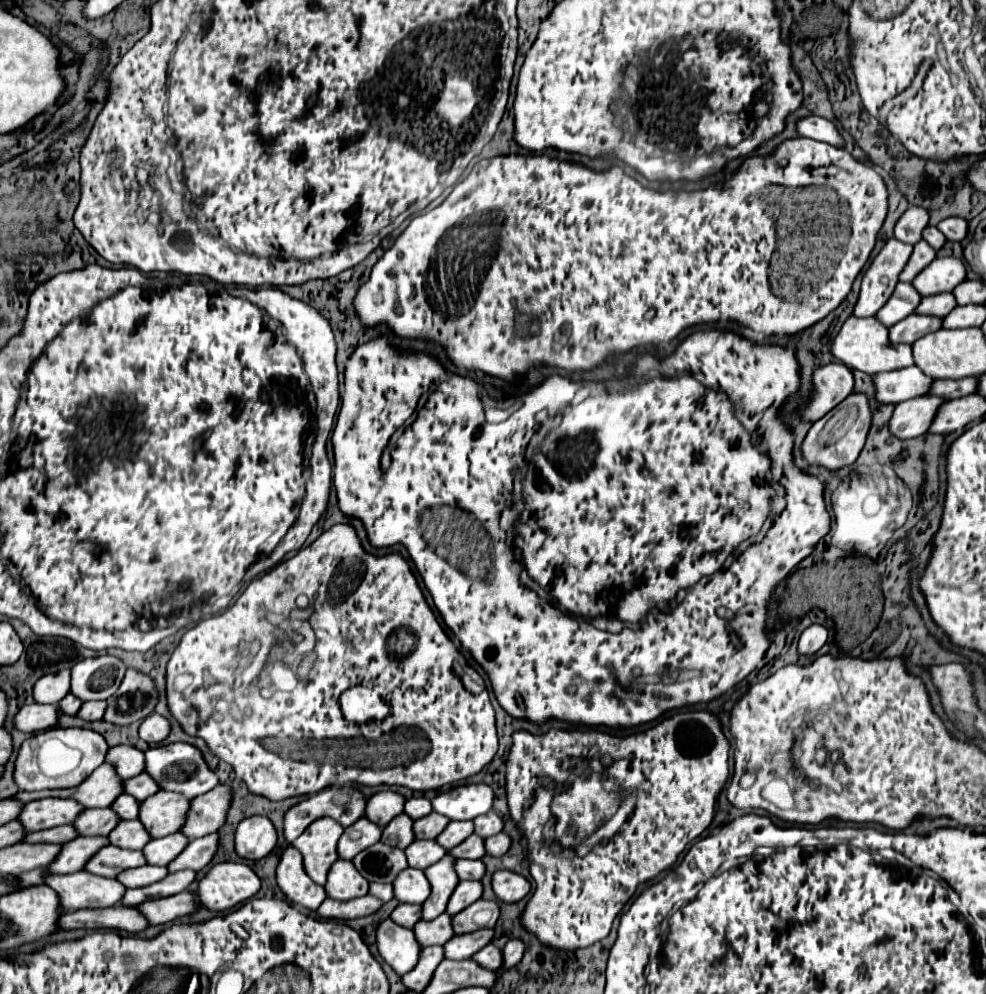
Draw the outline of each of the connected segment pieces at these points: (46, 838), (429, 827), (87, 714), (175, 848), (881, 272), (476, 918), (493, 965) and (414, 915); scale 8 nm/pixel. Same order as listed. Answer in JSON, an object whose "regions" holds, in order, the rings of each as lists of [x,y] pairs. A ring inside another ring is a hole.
{"regions":[[[[57,826],[57,828],[49,828],[49,830],[39,830],[39,832],[31,832],[25,842],[51,842],[51,844],[65,844],[73,838],[77,838],[77,830],[75,826]]],[[[429,814],[427,818],[419,818],[415,824],[413,824],[413,830],[415,830],[415,836],[417,838],[437,838],[437,834],[441,834],[441,830],[445,830],[445,826],[449,824],[451,820],[445,818],[443,814]]],[[[95,700],[95,702],[85,702],[79,710],[79,718],[85,718],[85,720],[103,720],[103,714],[107,710],[107,702],[105,700]]],[[[177,832],[177,834],[165,836],[165,838],[151,840],[149,846],[143,848],[143,854],[149,864],[167,866],[169,862],[173,862],[173,858],[177,858],[177,854],[181,854],[181,850],[185,850],[187,844],[189,844],[189,840],[185,838],[185,834]]],[[[895,238],[887,240],[887,244],[881,248],[877,258],[863,274],[859,302],[853,312],[855,316],[875,316],[885,306],[899,282],[899,274],[905,268],[911,252],[911,244]]],[[[477,900],[463,912],[453,916],[455,934],[467,934],[481,928],[493,928],[499,918],[499,906],[493,900]]],[[[489,944],[485,946],[481,952],[477,952],[473,956],[473,960],[477,960],[481,966],[487,966],[489,970],[499,970],[503,968],[503,954],[501,954],[501,948]]],[[[399,904],[391,918],[405,928],[413,928],[417,924],[417,920],[421,920],[421,904]]]]}

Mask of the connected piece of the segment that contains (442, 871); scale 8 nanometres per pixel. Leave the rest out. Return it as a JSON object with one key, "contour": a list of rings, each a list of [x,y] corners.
{"contour":[[[445,856],[439,862],[435,862],[433,866],[429,866],[425,870],[425,876],[431,882],[431,896],[427,898],[427,902],[423,902],[423,918],[425,920],[433,920],[439,914],[445,912],[449,896],[453,894],[455,886],[459,884],[457,872],[453,870],[453,862],[457,858],[453,856]]]}

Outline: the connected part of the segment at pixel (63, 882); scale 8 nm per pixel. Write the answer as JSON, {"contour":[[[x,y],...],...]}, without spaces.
{"contour":[[[89,872],[75,874],[51,874],[45,878],[59,898],[63,912],[73,912],[81,908],[107,908],[121,902],[125,886],[113,878],[101,878]]]}

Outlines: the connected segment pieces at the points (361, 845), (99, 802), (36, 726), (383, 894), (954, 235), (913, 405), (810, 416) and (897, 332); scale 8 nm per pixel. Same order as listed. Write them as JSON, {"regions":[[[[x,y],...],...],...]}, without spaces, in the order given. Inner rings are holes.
{"regions":[[[[361,818],[359,822],[355,822],[353,826],[345,828],[341,840],[339,840],[339,858],[345,860],[353,860],[361,850],[377,844],[381,840],[381,826],[369,822],[367,818]]],[[[101,764],[83,784],[67,790],[39,790],[39,792],[19,792],[15,798],[21,802],[41,800],[41,798],[73,798],[85,808],[107,808],[117,796],[121,796],[123,780],[111,764]]],[[[45,704],[23,706],[15,716],[15,726],[23,732],[43,732],[57,726],[59,714],[61,712],[57,706],[45,706]]],[[[373,882],[369,886],[369,894],[377,896],[383,902],[389,902],[393,898],[393,886],[391,884],[377,884],[377,882]]],[[[945,218],[943,222],[937,224],[937,228],[949,238],[949,240],[957,240],[961,242],[967,236],[969,230],[969,222],[963,218]]],[[[923,396],[923,398],[913,398],[897,404],[889,424],[891,434],[901,440],[927,434],[929,426],[933,424],[933,414],[937,414],[937,406],[941,406],[941,402],[947,400]]],[[[831,362],[821,366],[813,374],[813,400],[801,408],[801,416],[805,420],[817,422],[829,410],[833,410],[839,402],[843,402],[855,386],[853,370],[841,362]]],[[[911,314],[905,320],[897,322],[895,326],[889,328],[889,338],[893,344],[913,344],[921,336],[935,332],[941,328],[943,318],[937,316],[921,316],[921,314]]]]}

